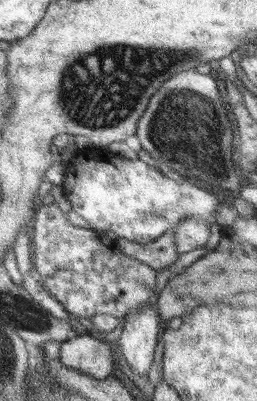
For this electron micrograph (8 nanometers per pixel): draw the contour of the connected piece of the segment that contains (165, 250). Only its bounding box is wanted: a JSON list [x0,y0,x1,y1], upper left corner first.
[115,230,180,272]

